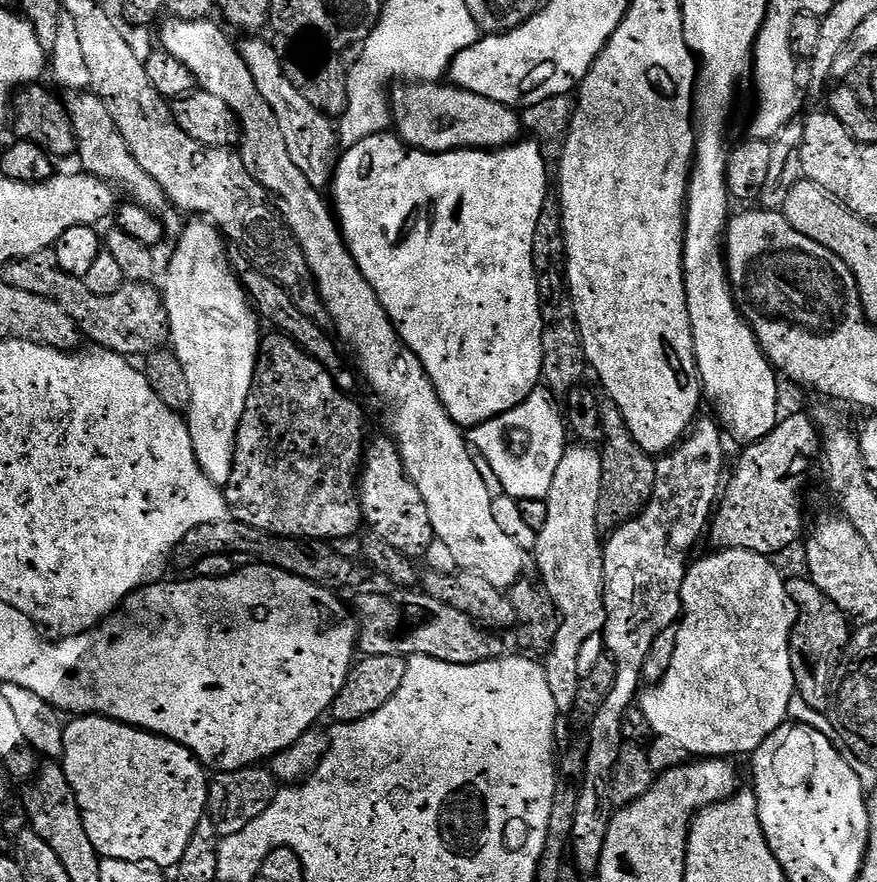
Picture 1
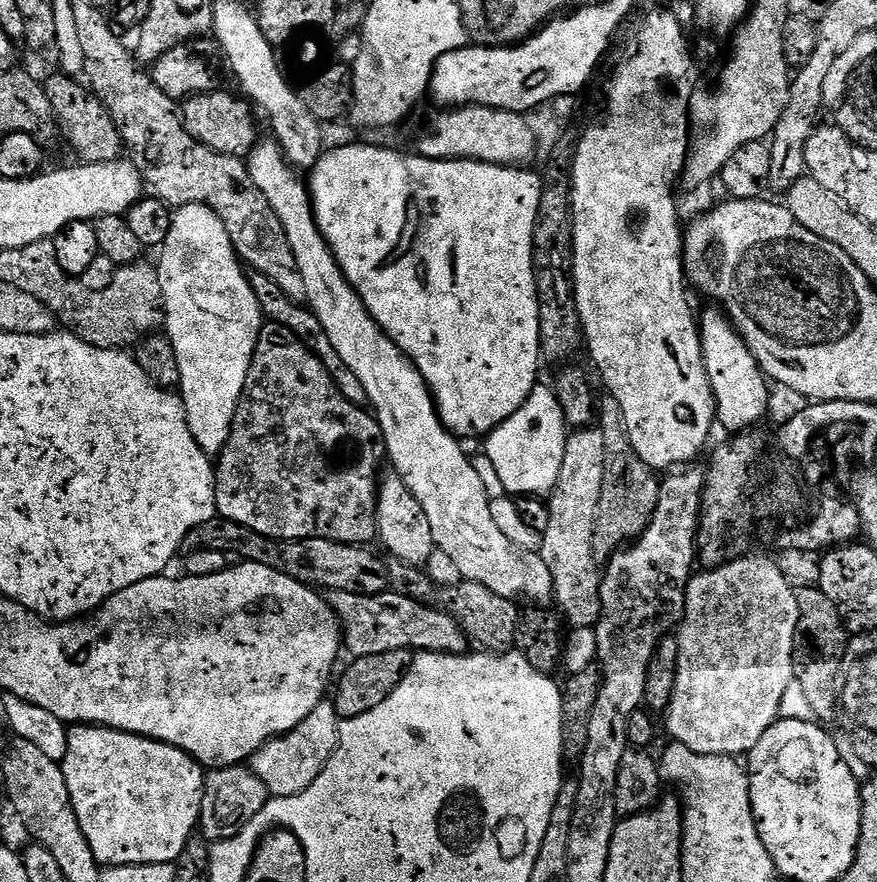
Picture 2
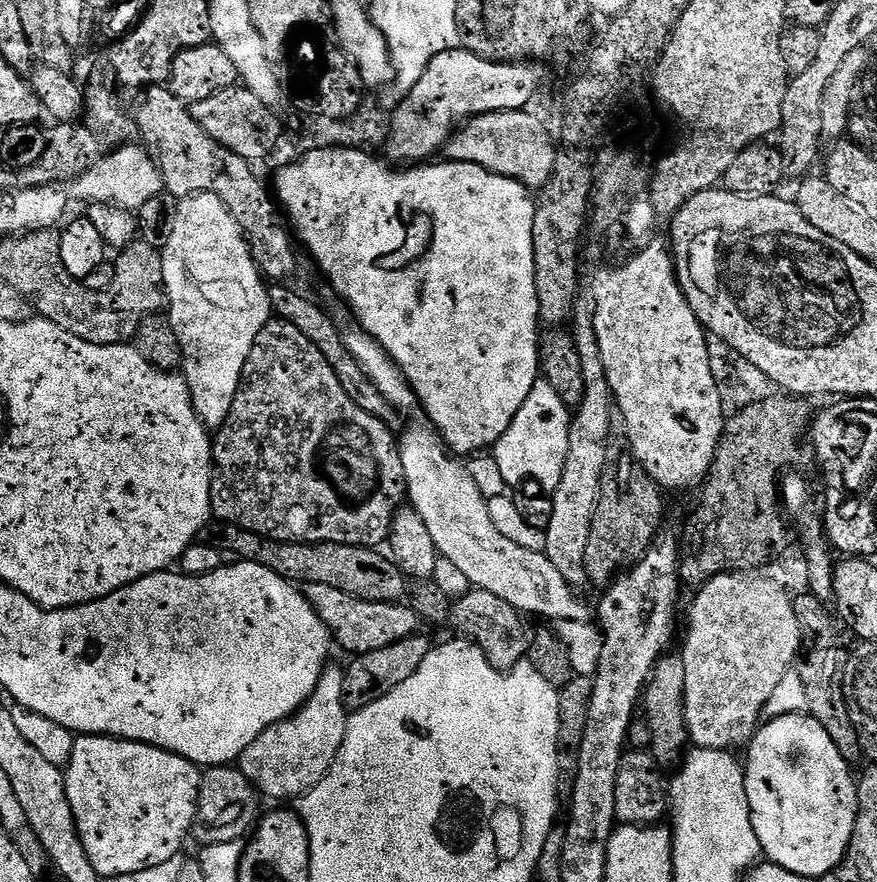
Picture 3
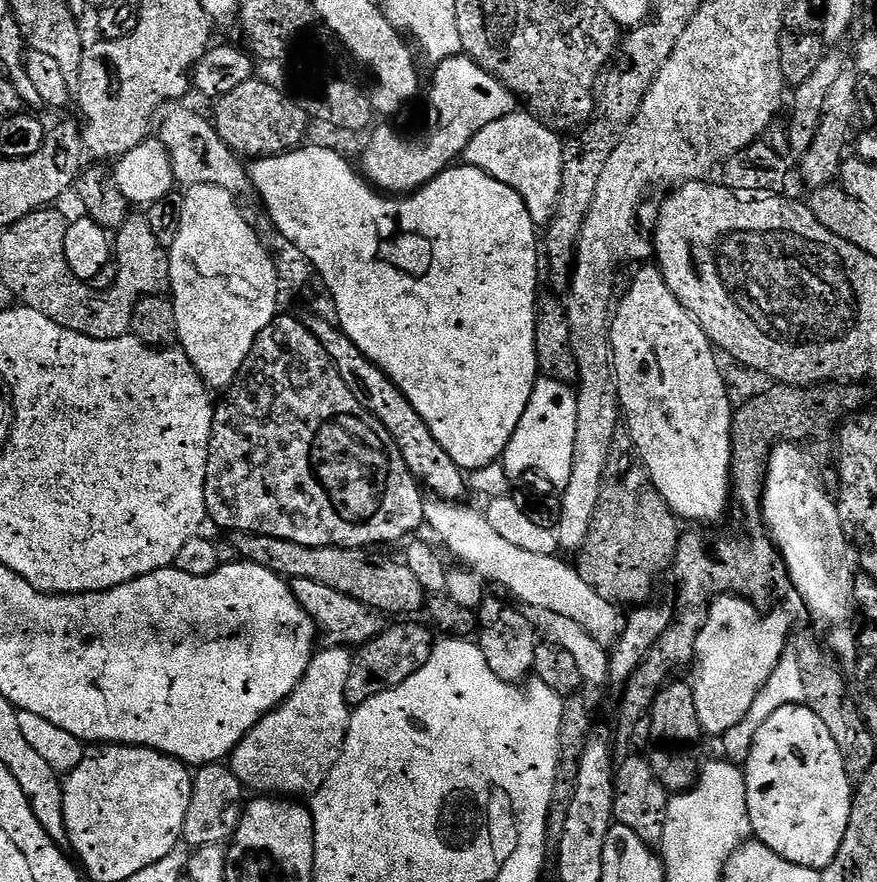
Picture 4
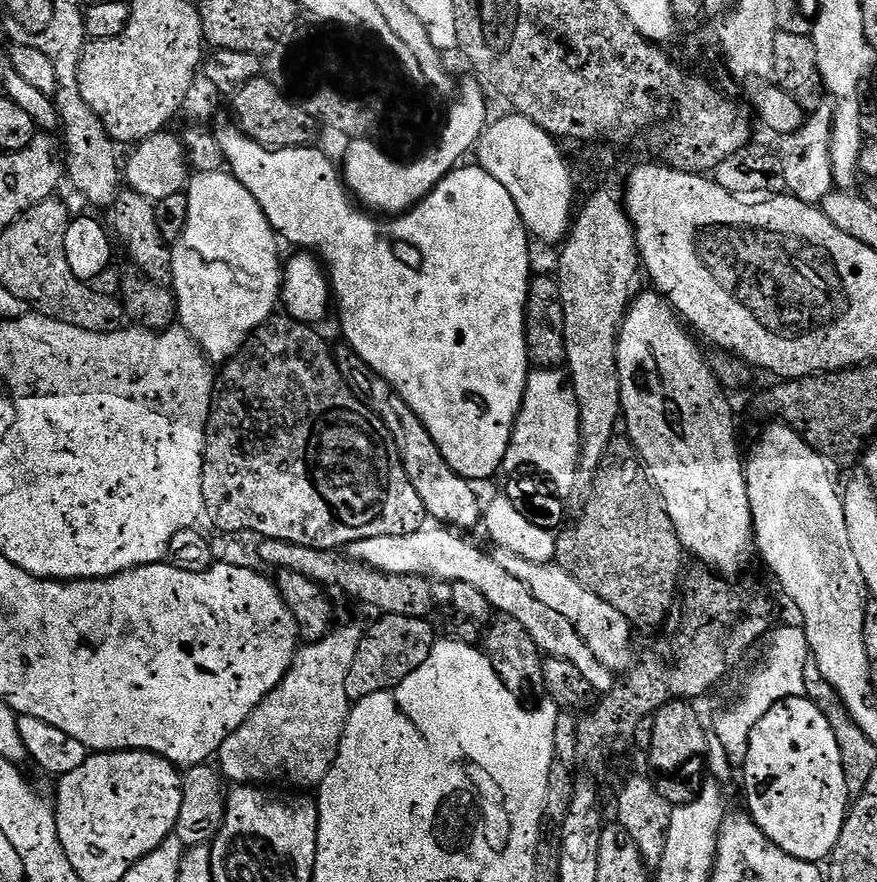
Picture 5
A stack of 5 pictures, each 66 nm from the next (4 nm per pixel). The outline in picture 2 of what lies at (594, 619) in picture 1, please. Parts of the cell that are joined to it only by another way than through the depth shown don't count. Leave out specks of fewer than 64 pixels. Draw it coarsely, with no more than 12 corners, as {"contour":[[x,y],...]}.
{"contour":[[569,435],[539,554],[573,629],[600,622],[592,539],[610,453]]}

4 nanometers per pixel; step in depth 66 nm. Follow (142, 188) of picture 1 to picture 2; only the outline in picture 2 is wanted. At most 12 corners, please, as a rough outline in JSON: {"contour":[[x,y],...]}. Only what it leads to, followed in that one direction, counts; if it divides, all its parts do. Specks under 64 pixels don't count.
{"contour":[[43,81],[85,164],[121,159],[114,118],[87,83]]}

